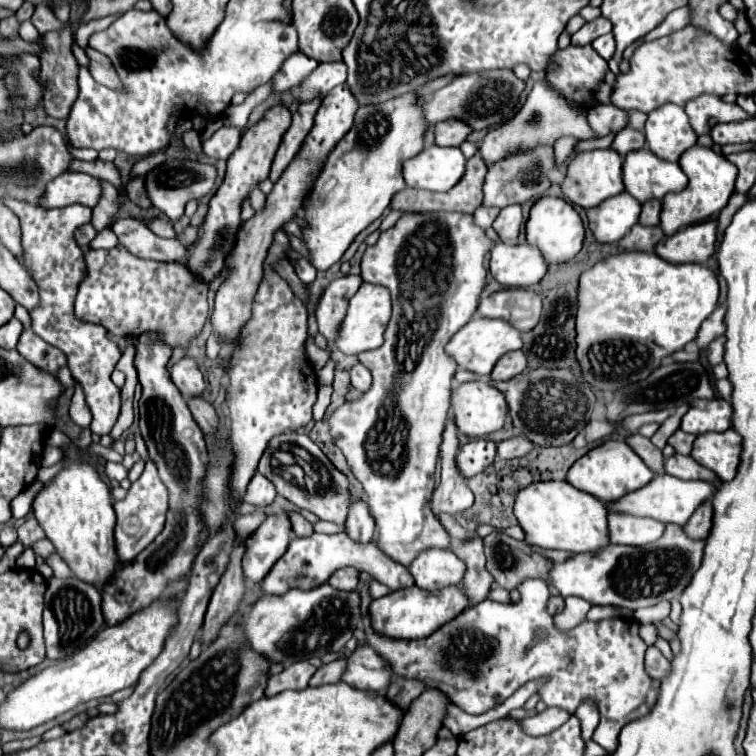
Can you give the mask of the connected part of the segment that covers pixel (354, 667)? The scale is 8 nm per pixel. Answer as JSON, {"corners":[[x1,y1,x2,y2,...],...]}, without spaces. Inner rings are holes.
{"corners":[[366,645,356,647,356,651,348,657,348,669,342,681,346,681,356,689,370,689,370,691,382,689,384,693,392,681,392,675,394,673,390,673,390,669,386,669,386,665,378,661,378,653,374,653,374,649]]}

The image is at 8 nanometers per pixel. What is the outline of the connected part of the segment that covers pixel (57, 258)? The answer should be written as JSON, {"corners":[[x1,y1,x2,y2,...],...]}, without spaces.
{"corners":[[6,199,4,203,18,215,22,223,24,265,32,273,32,279,40,289,40,305,30,311,32,331,66,353,72,377,82,383,86,403,94,417,90,425,92,433,108,435,120,413,120,389,110,379,120,359,120,351,102,325,84,323,78,321,78,317,74,317,74,299,78,285,84,277,84,259,80,247,74,241,74,231,80,225,90,223,92,209,86,205,42,209,14,199]]}

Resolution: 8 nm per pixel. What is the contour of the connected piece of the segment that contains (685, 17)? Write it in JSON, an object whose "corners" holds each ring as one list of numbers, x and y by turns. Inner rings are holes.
{"corners":[[682,7,682,9,676,9,676,11,672,11,654,31,650,31,648,35,644,35,642,39,638,39,636,43,642,43,642,41,650,41,650,39,658,39,658,37,662,37,662,35,668,35,668,33,674,33,674,31,678,31,678,29,682,29,682,27,686,27,690,23,690,9,686,9,686,7]]}

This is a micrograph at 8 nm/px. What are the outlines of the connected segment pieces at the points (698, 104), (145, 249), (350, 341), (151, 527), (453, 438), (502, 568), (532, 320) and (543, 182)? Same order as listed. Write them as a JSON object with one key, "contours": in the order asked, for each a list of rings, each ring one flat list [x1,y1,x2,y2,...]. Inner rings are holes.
{"contours":[[[714,95,692,99,686,105,686,115,690,119,690,127,698,137,704,133,710,133,710,129,718,123,750,119,750,115,744,113,736,103,734,105,724,103,720,97,714,97]],[[118,219,112,225,112,231,118,237,118,243,126,247,130,253,142,259,154,261,180,261,186,255,186,245,178,239,162,239,154,235,142,221,138,219]],[[364,283,356,291,356,295,350,299,346,319,342,321,342,327,340,327,340,333,336,339,336,349,340,349,346,355,358,355,362,351,380,347,384,341,382,333,384,333,388,321,390,321,390,291,382,285,378,287,374,283]],[[152,461,146,463,144,473,140,475,138,481,132,483,128,497,120,503,114,505,116,515,118,515,118,523,116,523,116,551,120,561,132,561,140,551,144,551,154,539,156,535,162,531,164,527,164,519,166,519,166,511,168,511,168,491,164,487,164,483,158,477,156,465]],[[448,417,440,453,442,453,442,481,440,481,440,487,434,489,430,507,436,515,440,515,440,513,456,515,474,503,474,495,470,493,466,479,462,479,462,475,456,469,458,429,456,429,452,417]],[[488,535,484,539,484,549,486,549,486,559,488,559,486,569,492,573,494,581,508,591,516,589,526,579,542,579,544,581,550,573,552,561,546,559,544,555,536,553,526,541,516,541,508,535]],[[502,289,488,295,478,305,480,317,510,321,518,331,534,329,540,321,540,313,542,299,538,293,528,289]],[[542,145,542,149,534,149,534,153,512,153,510,157,504,157,502,161,498,161,498,165,488,167,484,183,484,205,506,207,510,203,524,203,532,197,542,197,550,187,548,173,554,167,556,167,554,149,548,145,546,147]]]}

